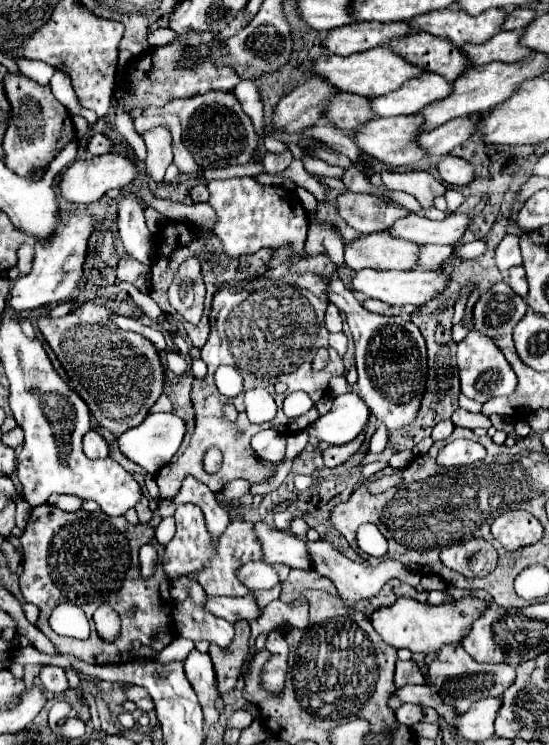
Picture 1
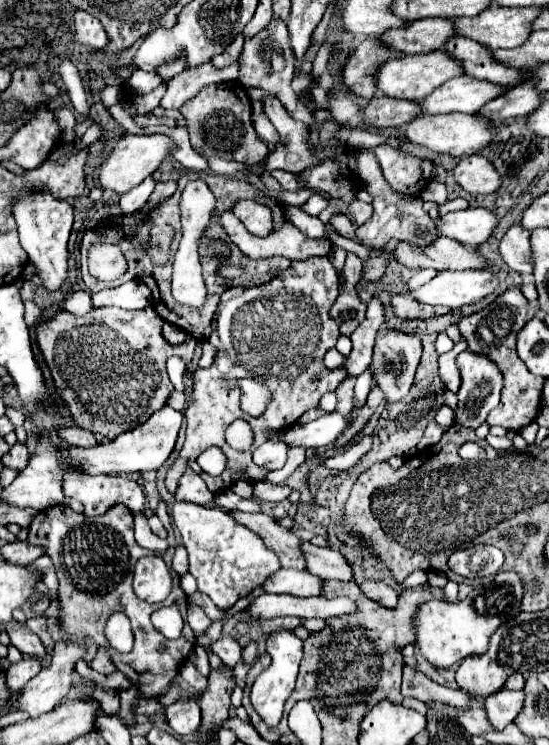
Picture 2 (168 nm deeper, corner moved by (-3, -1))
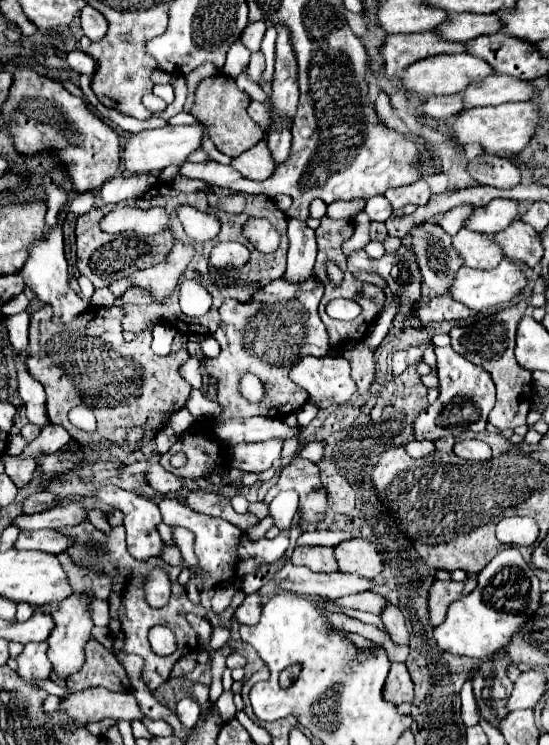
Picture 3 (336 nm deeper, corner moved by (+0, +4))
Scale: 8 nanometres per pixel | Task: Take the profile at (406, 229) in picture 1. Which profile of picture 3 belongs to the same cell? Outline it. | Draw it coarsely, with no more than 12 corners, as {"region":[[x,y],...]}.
{"region":[[496,198],[478,206],[464,228],[496,234],[518,216],[514,200]]}

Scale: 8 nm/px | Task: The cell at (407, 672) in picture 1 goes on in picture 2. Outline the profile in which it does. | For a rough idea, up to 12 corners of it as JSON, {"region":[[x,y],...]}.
{"region":[[403,667],[401,693],[419,701],[445,701],[461,709],[477,707],[461,689],[431,681]]}

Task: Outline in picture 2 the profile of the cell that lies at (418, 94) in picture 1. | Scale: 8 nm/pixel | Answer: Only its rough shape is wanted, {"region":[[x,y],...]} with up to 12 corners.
{"region":[[461,75],[421,101],[425,113],[477,113],[509,89]]}

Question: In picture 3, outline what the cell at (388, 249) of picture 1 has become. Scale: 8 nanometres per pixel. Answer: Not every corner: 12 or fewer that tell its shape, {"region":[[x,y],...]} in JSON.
{"region":[[466,228],[452,236],[462,262],[490,270],[504,258],[490,236]]}

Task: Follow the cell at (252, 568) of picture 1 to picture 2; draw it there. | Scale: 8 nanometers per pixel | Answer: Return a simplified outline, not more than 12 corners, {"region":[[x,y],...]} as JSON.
{"region":[[279,569],[267,593],[321,595],[321,577],[307,569]]}

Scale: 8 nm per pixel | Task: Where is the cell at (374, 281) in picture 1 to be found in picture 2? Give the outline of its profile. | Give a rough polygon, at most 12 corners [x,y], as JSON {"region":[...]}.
{"region":[[441,271],[403,295],[459,309],[495,293],[499,277]]}

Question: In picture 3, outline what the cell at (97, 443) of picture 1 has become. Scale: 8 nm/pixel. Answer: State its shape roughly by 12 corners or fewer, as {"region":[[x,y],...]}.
{"region":[[48,424],[22,454],[36,458],[70,440],[66,428]]}

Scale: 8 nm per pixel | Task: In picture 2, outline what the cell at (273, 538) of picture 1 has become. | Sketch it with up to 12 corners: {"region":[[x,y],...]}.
{"region":[[305,541],[307,569],[325,581],[353,579],[337,549]]}

